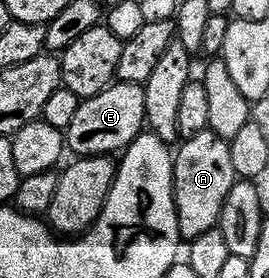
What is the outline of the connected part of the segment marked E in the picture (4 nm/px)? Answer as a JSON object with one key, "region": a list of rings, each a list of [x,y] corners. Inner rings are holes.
{"region":[[[115,81],[100,93],[79,102],[72,121],[64,129],[64,143],[74,157],[113,156],[125,151],[135,137],[143,134],[145,121],[143,84]]]}

